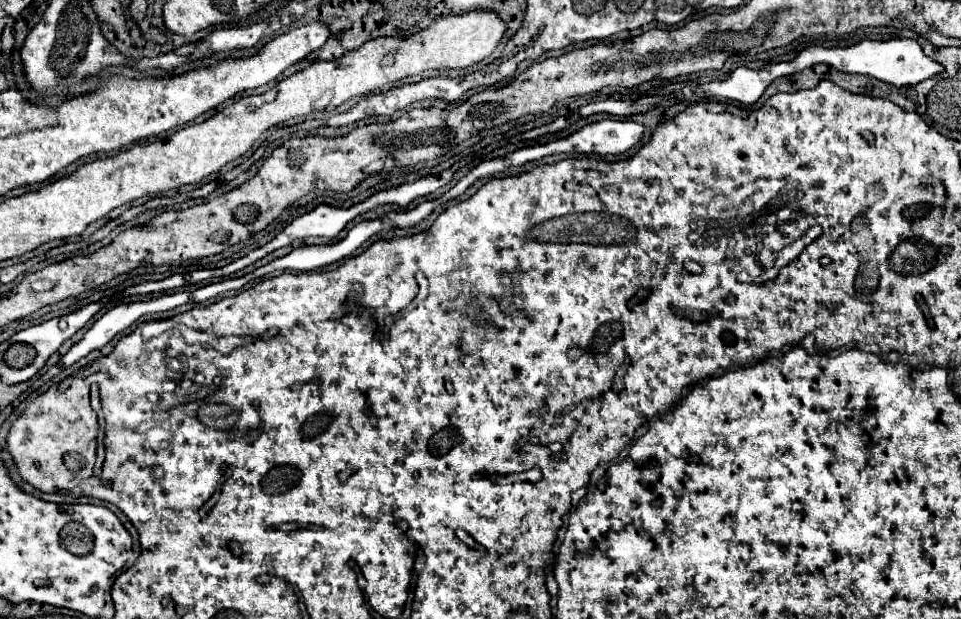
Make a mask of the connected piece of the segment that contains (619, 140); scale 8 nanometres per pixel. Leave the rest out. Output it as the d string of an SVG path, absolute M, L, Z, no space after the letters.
M603 119L603 121L587 123L585 127L581 127L579 131L575 131L575 133L563 137L563 139L553 139L553 141L543 143L543 145L523 147L523 149L517 149L517 151L513 151L513 153L509 153L509 155L505 155L505 157L495 157L495 159L491 159L491 161L483 161L483 163L479 163L477 167L473 167L455 187L451 187L451 189L449 189L445 195L441 195L439 199L435 199L435 201L425 201L425 203L421 203L421 205L417 205L415 209L409 211L399 211L399 214L401 214L399 215L399 221L407 221L404 222L407 225L406 227L412 227L415 223L423 221L425 217L429 217L437 205L443 205L443 203L447 203L447 201L459 197L459 195L461 195L469 185L473 185L477 179L481 179L481 177L491 177L491 175L495 175L495 173L499 173L499 171L505 171L505 169L511 167L511 165L523 165L523 163L527 163L527 161L537 161L537 159L547 157L547 155L555 155L555 153L575 153L575 151L577 151L577 153L597 153L597 155L619 155L619 153L631 149L635 143L639 143L643 131L645 131L643 125L633 123L633 121L611 121L611 119Z

